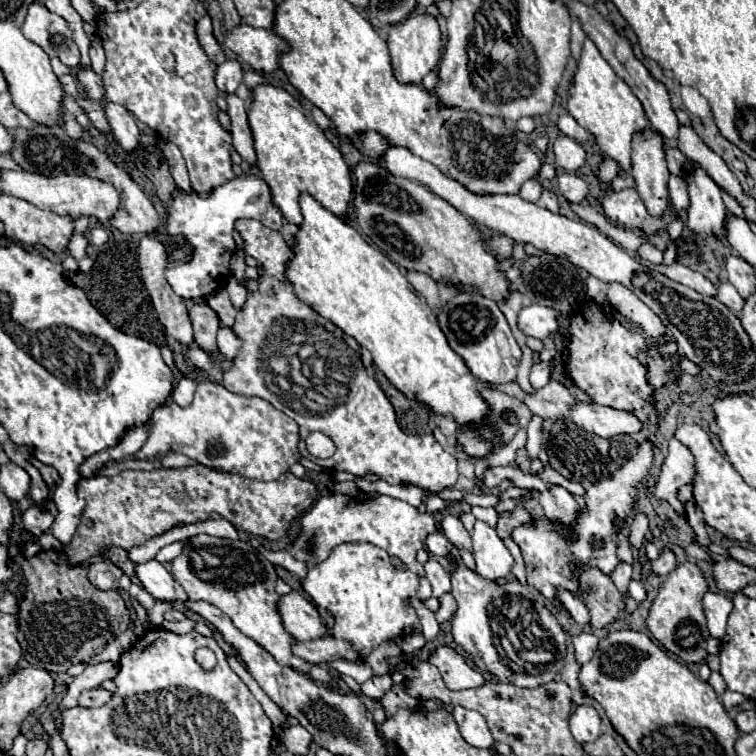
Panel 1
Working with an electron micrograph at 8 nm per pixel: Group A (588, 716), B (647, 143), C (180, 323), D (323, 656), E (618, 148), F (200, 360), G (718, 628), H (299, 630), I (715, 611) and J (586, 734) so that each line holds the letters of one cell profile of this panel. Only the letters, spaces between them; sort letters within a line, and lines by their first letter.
A J
B
C
D
E
F
G I
H

